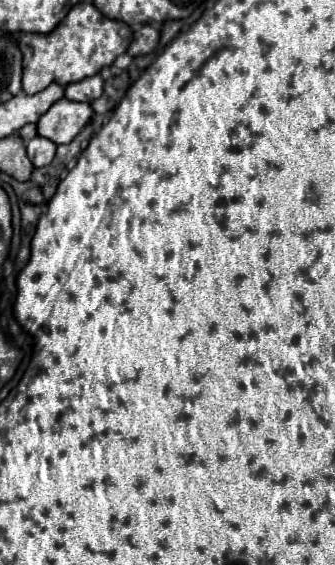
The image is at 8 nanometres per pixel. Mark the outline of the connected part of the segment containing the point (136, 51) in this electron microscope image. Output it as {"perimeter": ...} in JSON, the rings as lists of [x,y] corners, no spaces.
{"perimeter":[[[143,25],[141,29],[135,31],[133,35],[133,43],[129,47],[129,55],[137,57],[137,55],[145,55],[145,53],[151,53],[159,43],[159,31],[153,29],[151,25]]]}

